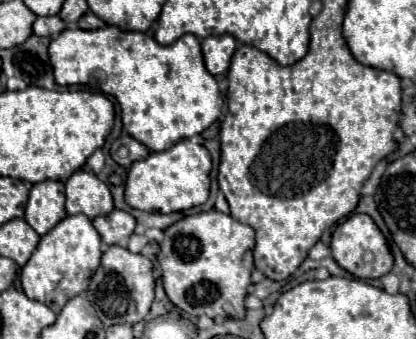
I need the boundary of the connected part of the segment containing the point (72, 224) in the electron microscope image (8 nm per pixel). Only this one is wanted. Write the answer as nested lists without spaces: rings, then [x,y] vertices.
[[[84,214],[66,216],[40,238],[38,248],[22,268],[22,288],[30,300],[42,302],[58,314],[70,298],[88,290],[88,282],[100,266],[100,256],[102,240],[90,218],[86,218]]]

